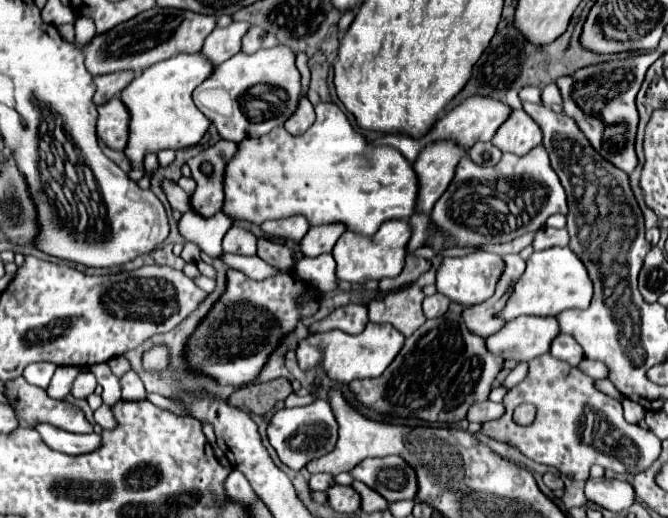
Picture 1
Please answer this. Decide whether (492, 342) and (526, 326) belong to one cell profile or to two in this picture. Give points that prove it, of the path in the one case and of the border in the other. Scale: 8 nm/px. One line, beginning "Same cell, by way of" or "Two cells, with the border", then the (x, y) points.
Same cell, by way of (509, 339)

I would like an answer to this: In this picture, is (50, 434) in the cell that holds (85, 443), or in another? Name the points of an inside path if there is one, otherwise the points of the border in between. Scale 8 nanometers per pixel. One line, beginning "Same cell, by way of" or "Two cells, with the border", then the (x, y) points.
Same cell, by way of (68, 440)

